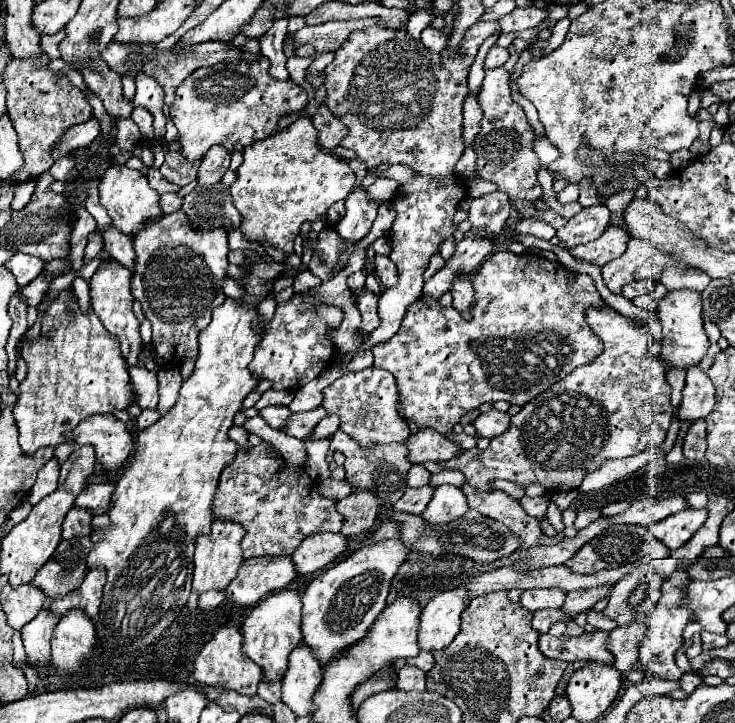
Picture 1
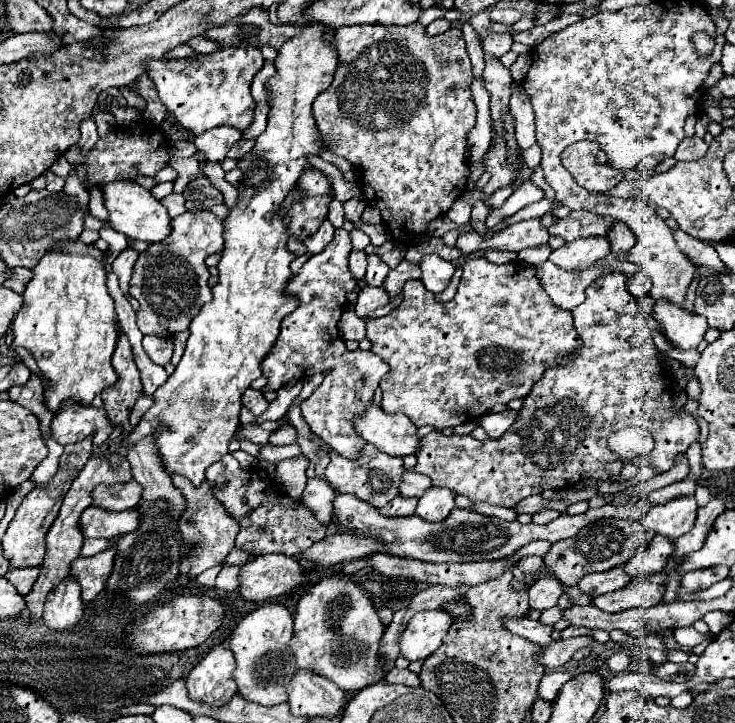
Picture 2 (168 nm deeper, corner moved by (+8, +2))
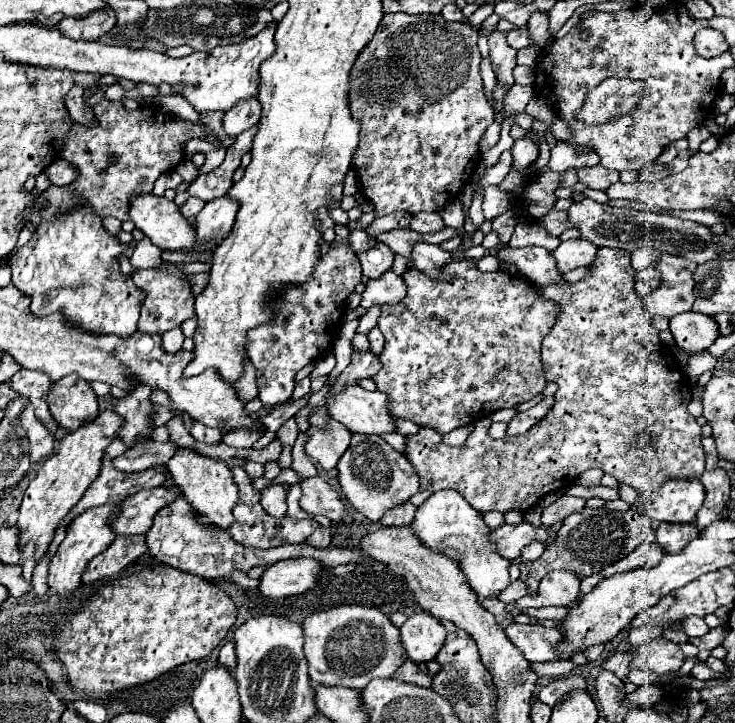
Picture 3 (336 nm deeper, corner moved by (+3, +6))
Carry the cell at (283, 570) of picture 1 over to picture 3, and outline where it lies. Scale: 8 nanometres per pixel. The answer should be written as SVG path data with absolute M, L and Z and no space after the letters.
M285 559L265 567L259 583L259 591L271 599L283 599L305 593L315 587L315 579L321 573L321 565L315 559Z

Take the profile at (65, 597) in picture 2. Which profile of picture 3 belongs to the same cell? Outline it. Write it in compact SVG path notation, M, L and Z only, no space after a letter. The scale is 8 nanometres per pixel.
M119 503L117 505L93 507L93 509L87 509L85 513L81 513L79 517L75 517L71 521L71 525L67 527L67 535L65 535L63 543L59 545L57 553L51 559L51 567L49 567L49 587L51 587L53 593L57 593L61 597L67 597L69 593L75 593L81 587L81 575L83 575L85 567L89 565L91 557L99 555L115 539L115 533L109 527L109 519L111 519L111 515L115 515L115 509L117 507L119 507Z

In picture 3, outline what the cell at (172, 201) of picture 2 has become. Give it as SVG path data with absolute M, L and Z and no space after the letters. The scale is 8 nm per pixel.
M189 197L185 203L183 203L183 207L181 207L181 213L189 219L189 217L195 217L201 209L203 209L203 201L201 199L195 199L195 197Z

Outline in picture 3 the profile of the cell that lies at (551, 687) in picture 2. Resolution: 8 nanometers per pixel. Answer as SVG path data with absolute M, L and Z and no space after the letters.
M569 673L569 675L563 675L563 677L557 677L557 679L551 679L545 687L541 687L539 691L539 701L547 703L547 705L555 705L559 703L567 693L575 691L575 689L585 689L585 677L583 675L577 675L577 673Z

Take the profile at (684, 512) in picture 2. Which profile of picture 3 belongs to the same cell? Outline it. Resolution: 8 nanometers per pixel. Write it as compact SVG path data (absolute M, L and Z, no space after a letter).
M667 481L649 495L641 495L637 507L643 515L665 523L691 523L703 505L703 485L693 481Z

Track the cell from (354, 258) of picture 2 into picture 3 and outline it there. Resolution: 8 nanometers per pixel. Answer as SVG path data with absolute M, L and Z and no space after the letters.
M351 231L351 235L349 235L349 243L351 243L351 249L359 255L359 253L363 253L363 251L375 247L377 241L369 239L369 237L365 235L365 231Z

